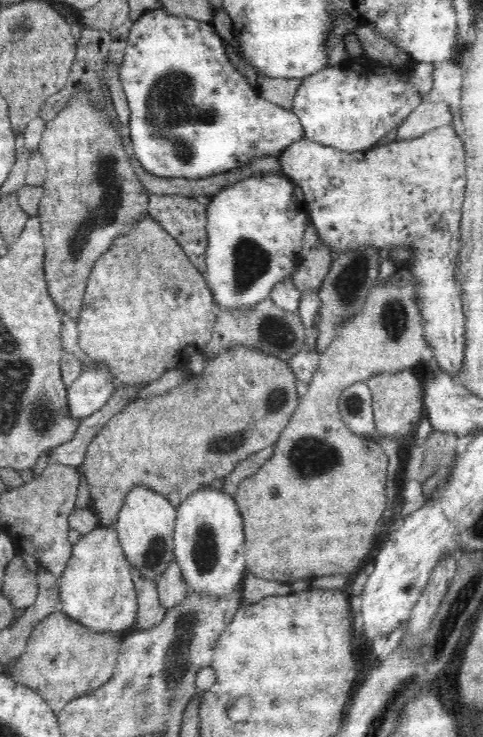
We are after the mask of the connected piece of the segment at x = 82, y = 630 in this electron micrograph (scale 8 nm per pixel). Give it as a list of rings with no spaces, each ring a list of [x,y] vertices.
[[[55,611],[42,619],[30,633],[24,652],[15,660],[10,676],[37,692],[50,705],[54,714],[90,690],[98,690],[114,675],[121,640],[119,633],[98,633],[64,613]]]

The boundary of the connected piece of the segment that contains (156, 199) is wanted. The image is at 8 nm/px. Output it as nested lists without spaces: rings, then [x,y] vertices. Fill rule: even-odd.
[[[151,194],[148,202],[148,212],[150,217],[158,221],[167,233],[170,233],[183,248],[187,258],[196,267],[198,272],[206,272],[206,250],[208,233],[206,230],[206,206],[195,201],[194,197],[186,196],[164,196],[162,194]]]

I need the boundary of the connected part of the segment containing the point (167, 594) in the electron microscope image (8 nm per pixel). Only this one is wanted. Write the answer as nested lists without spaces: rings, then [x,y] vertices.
[[[175,558],[170,561],[169,568],[166,568],[166,572],[160,577],[157,587],[161,604],[166,608],[166,612],[182,604],[188,593],[188,585]]]

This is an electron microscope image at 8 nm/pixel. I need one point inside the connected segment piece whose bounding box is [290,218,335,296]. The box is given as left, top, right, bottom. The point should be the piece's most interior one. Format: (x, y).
(314, 261)

